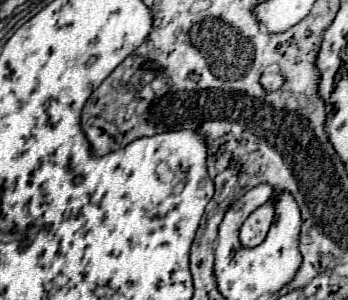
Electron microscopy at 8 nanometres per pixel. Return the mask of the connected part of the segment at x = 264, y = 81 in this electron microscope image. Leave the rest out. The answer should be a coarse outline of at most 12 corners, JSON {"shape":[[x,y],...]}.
{"shape":[[264,73],[260,85],[266,91],[282,87],[284,77],[280,73]]}

